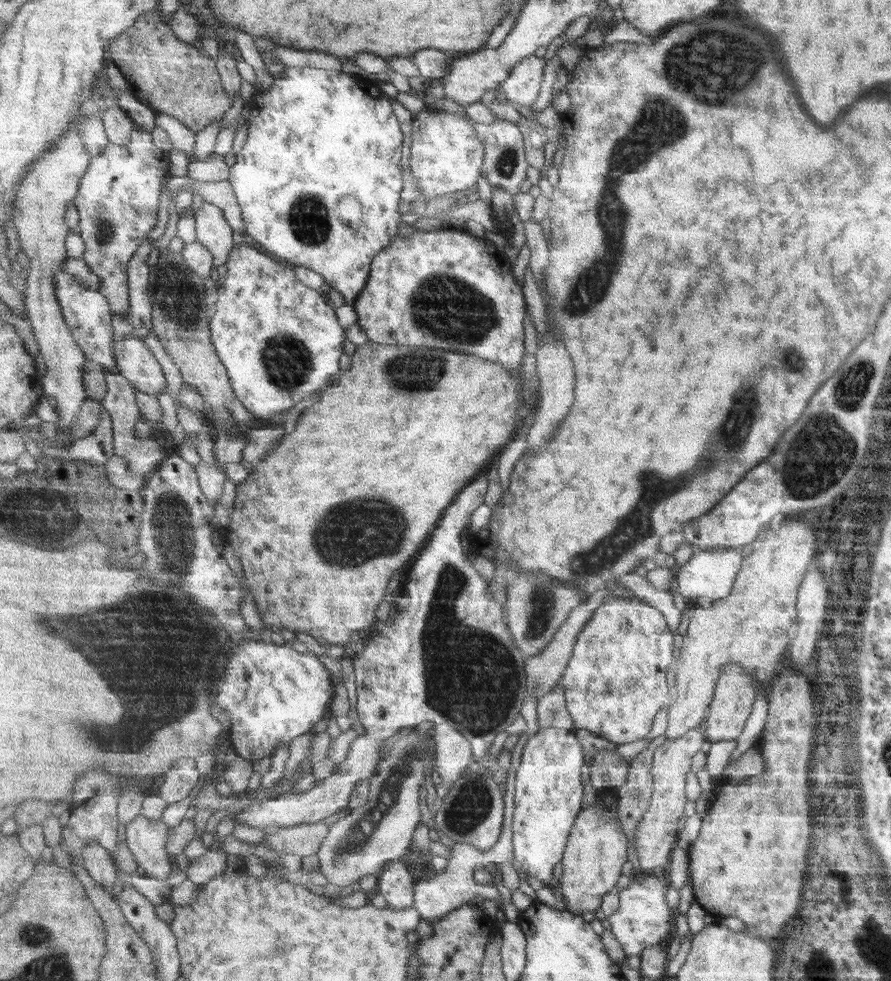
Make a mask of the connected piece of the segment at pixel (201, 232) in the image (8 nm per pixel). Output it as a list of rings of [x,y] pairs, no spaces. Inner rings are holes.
[[[204,202],[196,210],[196,227],[198,230],[197,241],[209,248],[209,251],[213,254],[214,266],[223,266],[229,261],[231,250],[235,247],[233,242],[234,228],[225,220],[223,211],[214,204]]]

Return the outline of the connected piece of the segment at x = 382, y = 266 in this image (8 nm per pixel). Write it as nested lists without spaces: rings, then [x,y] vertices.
[[[466,226],[417,232],[391,242],[372,262],[370,280],[366,283],[353,308],[369,341],[457,350],[494,360],[513,373],[521,372],[525,356],[523,320],[527,314],[522,285],[517,285],[513,278],[512,264],[504,252],[499,252],[484,237],[469,233]]]

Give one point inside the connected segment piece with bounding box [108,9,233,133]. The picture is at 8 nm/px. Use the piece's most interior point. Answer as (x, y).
(168, 75)

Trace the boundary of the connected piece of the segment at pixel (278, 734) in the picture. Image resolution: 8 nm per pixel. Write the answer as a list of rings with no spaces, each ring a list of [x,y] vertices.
[[[268,639],[259,641],[245,640],[239,645],[232,646],[228,650],[228,661],[224,674],[221,674],[214,682],[212,701],[220,706],[229,715],[231,741],[234,753],[247,761],[271,758],[277,748],[289,746],[292,741],[308,734],[315,728],[315,724],[323,717],[332,715],[332,698],[335,687],[331,672],[325,668],[325,664],[317,658],[312,651],[306,653],[297,652],[289,647],[289,644],[277,645]]]

